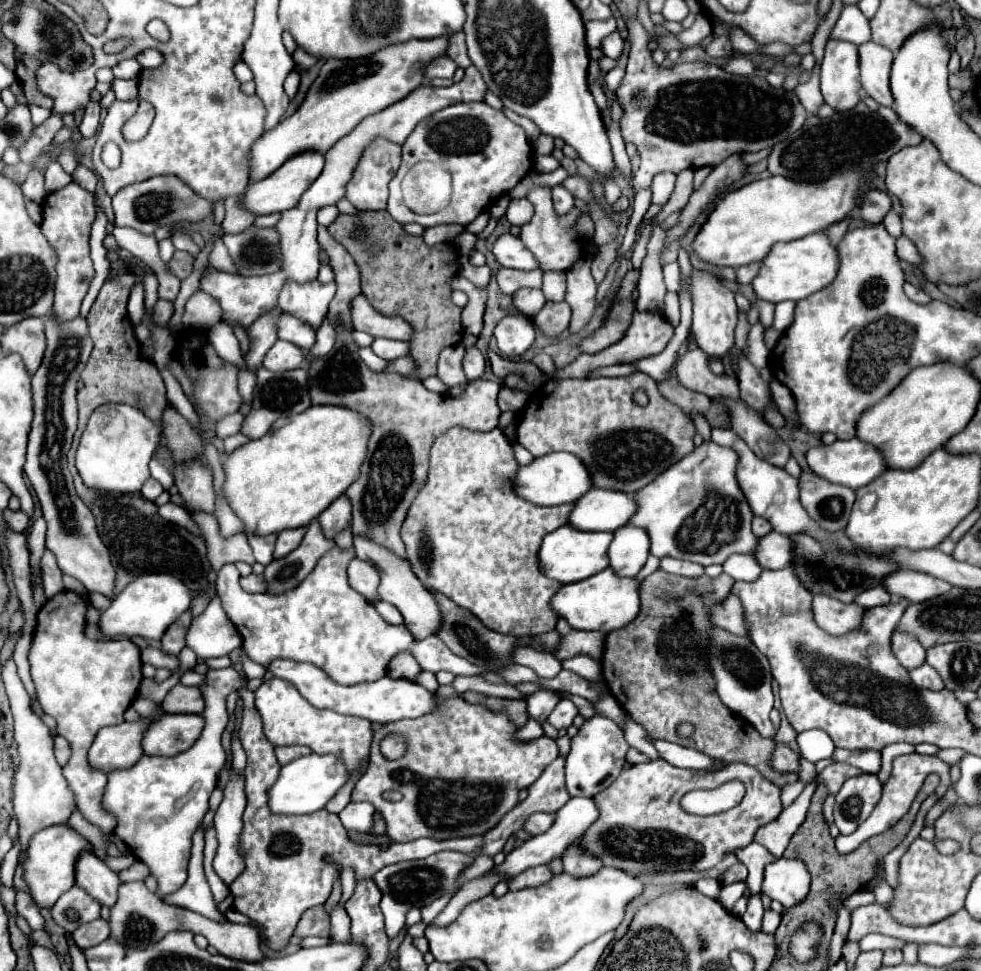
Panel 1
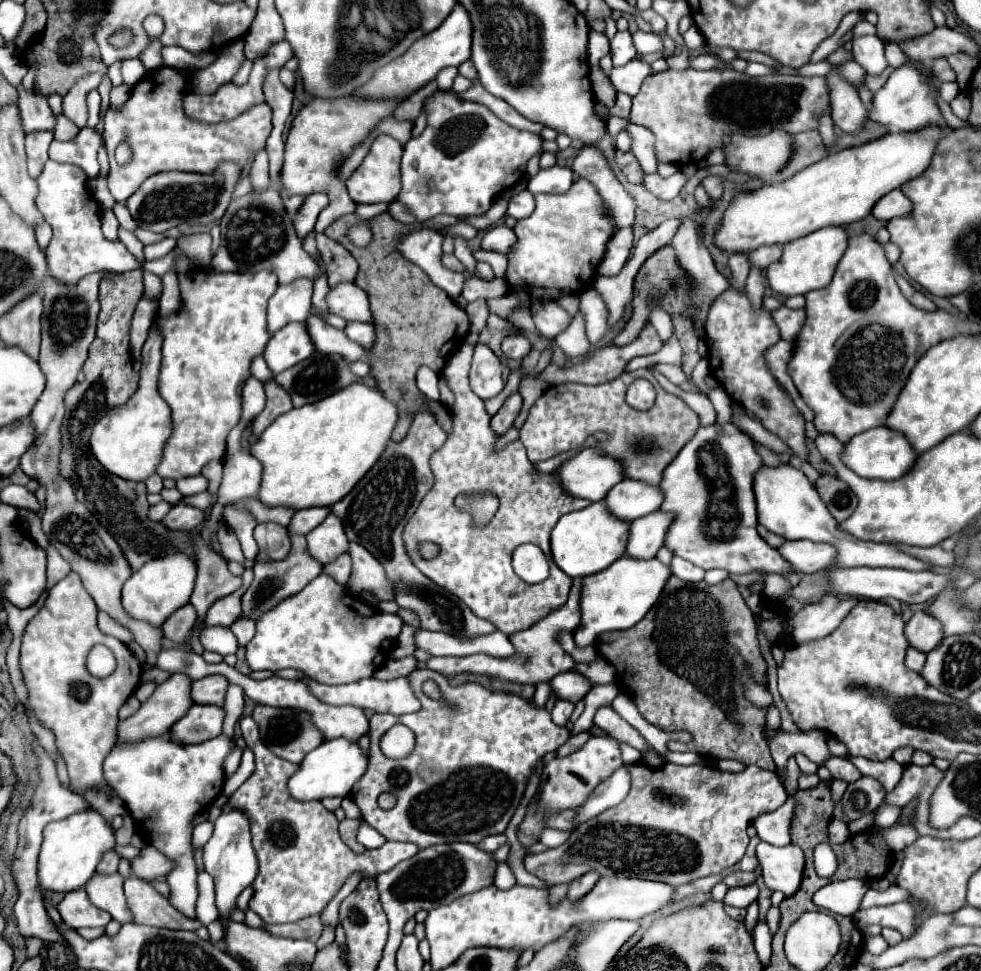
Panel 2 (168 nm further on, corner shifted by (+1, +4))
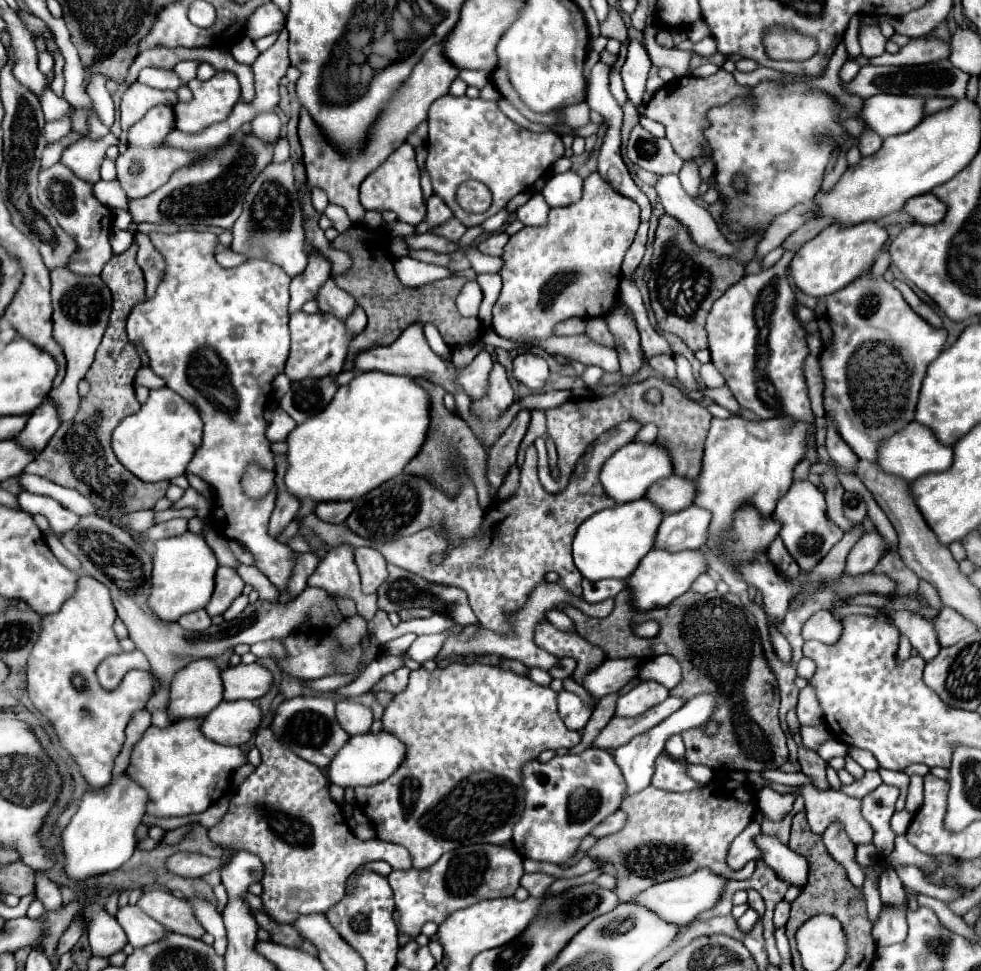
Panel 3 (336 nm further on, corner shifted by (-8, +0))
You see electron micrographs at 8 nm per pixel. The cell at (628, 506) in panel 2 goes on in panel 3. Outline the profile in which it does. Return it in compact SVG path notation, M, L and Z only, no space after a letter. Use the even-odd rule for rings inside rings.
M678 476L662 478L654 482L644 494L656 508L660 508L664 514L672 514L678 510L684 510L694 500L694 482Z

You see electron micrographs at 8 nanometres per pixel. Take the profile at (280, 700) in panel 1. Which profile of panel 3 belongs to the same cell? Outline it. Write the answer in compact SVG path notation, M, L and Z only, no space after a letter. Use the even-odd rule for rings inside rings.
M340 700L336 704L336 720L350 736L366 734L366 732L370 732L372 712L370 712L370 708L356 704L352 700Z

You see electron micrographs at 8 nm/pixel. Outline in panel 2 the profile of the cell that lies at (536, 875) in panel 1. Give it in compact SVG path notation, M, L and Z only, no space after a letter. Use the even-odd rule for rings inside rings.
M631 764L629 766L629 772L631 772L631 790L627 794L627 798L617 804L615 808L609 808L605 812L601 812L597 818L591 818L589 822L583 822L577 830L571 832L571 838L559 846L559 848L553 848L553 850L547 850L543 854L527 854L523 864L525 864L525 870L529 874L535 874L537 878L545 880L549 886L555 886L555 884L561 884L561 882L571 882L575 878L581 878L581 874L587 874L587 872L597 872L599 876L609 876L609 878L643 878L643 880L659 880L659 882L667 882L667 884L673 884L673 886L679 886L679 884L687 884L687 882L693 882L701 876L711 876L711 874L719 874L723 872L725 868L731 868L735 866L745 850L747 850L747 844L749 844L749 836L747 836L747 826L763 812L773 812L777 810L779 806L783 806L783 802L787 800L787 792L783 788L783 782L779 780L777 772L771 772L771 770L763 770L759 766L747 766L743 772L739 774L729 774L729 772L721 772L713 766L677 766L677 764L665 764L663 768L647 768L645 764Z

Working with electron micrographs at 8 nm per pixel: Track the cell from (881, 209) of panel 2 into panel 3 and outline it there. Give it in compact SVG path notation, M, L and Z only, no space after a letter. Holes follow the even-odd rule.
M922 194L914 196L906 202L904 212L916 222L916 224L936 224L946 214L946 204L940 202L934 194Z

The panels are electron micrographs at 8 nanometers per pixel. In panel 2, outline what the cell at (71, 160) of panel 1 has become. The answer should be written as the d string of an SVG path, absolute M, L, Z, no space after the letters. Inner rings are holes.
M81 128L73 140L53 140L49 146L49 158L63 164L79 166L89 178L99 174L97 150L101 148L103 138L95 128Z

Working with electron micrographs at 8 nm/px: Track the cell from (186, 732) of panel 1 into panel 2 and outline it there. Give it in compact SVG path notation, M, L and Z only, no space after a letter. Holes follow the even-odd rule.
M193 704L191 710L173 724L171 736L183 744L197 744L205 742L207 738L215 738L223 732L225 710L221 706L207 706L207 704Z

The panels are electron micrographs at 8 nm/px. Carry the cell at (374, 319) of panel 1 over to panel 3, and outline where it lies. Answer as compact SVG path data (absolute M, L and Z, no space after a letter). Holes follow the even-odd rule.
M332 278L316 294L316 302L320 306L320 312L332 314L340 320L346 320L352 314L352 310L356 308L356 300L346 290L336 286L336 282Z

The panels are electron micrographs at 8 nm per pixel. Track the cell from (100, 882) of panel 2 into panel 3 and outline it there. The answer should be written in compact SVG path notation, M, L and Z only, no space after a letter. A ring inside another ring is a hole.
M130 904L118 908L116 920L124 928L124 932L128 936L128 942L134 948L156 942L158 938L164 938L164 934L168 932L156 920L150 920L138 906L130 906Z

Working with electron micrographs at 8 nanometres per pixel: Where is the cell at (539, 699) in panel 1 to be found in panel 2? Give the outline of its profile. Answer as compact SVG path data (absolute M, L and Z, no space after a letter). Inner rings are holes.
M569 670L569 672L557 674L551 680L551 688L553 688L553 694L557 694L559 698L579 702L593 688L593 682L589 678L585 678L583 674Z

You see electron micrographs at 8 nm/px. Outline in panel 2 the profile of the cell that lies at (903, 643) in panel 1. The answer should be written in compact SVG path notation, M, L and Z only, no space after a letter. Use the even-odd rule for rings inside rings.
M915 612L909 624L905 626L905 636L911 646L915 646L921 652L933 650L943 640L943 626L937 622L937 618L931 618L927 612Z

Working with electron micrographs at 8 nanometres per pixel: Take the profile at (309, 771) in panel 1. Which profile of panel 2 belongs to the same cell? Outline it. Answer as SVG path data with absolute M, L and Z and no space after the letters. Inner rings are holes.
M335 738L335 740L325 740L319 748L309 752L305 760L301 762L299 772L295 772L289 780L289 792L295 800L307 802L307 800L323 800L327 796L341 796L345 798L357 778L365 774L369 764L367 754L361 750L357 742L349 742L347 738Z

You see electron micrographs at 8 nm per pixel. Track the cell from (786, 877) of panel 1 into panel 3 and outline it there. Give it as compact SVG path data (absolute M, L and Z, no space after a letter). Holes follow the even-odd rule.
M760 834L756 844L764 856L764 862L776 872L778 878L790 886L802 888L808 880L808 862L802 854L796 854L792 848L782 844L776 836Z

